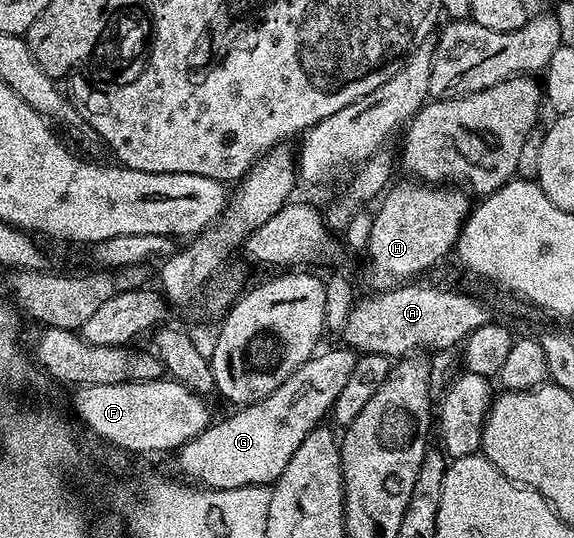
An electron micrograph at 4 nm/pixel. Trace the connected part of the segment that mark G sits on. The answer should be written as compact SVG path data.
M348 347L340 348L325 352L322 350L314 354L307 363L301 364L278 389L271 391L271 395L256 401L253 405L234 408L233 414L223 418L222 421L214 420L197 438L191 439L176 450L178 471L185 477L194 477L201 484L198 486L205 489L238 489L248 485L272 486L273 482L279 479L279 475L283 475L283 467L291 463L291 456L295 455L295 450L303 443L303 439L310 431L318 428L324 416L328 416L333 403L356 365L358 358L356 352Z

